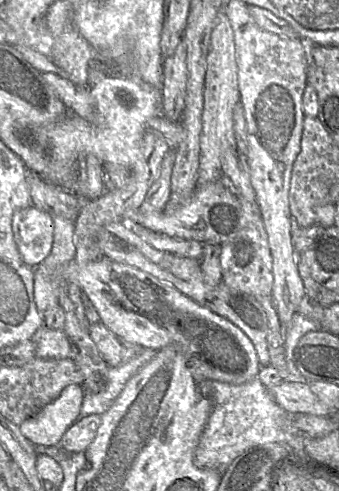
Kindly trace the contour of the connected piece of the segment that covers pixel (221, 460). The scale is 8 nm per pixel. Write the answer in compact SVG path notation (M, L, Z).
M258 376L240 385L212 380L198 380L198 382L201 392L211 400L212 410L194 453L194 464L197 467L215 470L223 474L230 463L247 449L266 443L287 445L289 435L299 433L293 427L293 417L272 400Z

